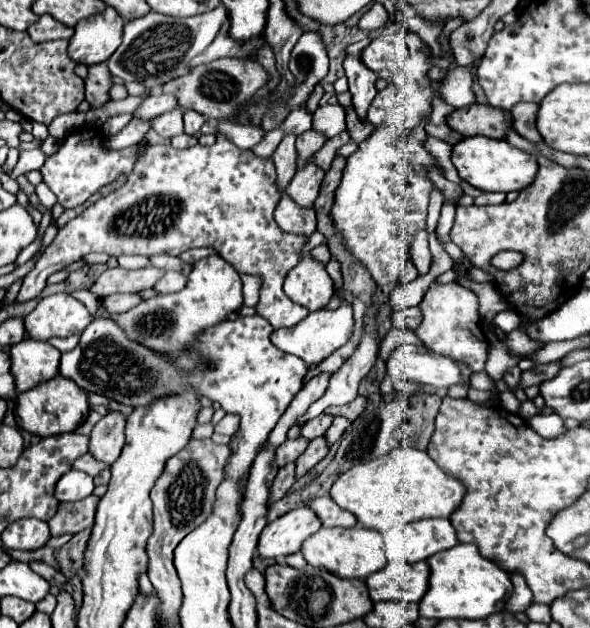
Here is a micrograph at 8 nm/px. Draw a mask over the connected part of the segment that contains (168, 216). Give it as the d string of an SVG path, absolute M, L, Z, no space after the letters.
M217 133L217 141L211 147L193 145L189 149L175 149L171 145L147 145L139 155L133 173L123 187L107 197L101 197L95 205L87 207L79 217L71 219L63 229L59 229L53 243L37 259L37 265L25 275L17 301L29 301L39 297L47 277L67 265L83 259L89 253L107 253L113 257L131 255L181 255L195 247L213 247L219 255L229 261L239 273L261 275L261 299L255 305L257 315L265 317L275 329L297 325L309 311L303 305L291 303L283 293L283 281L289 269L299 263L301 247L299 237L283 233L273 219L275 207L281 201L281 191L277 189L277 171L271 157L259 157L249 149L239 149L225 135Z

